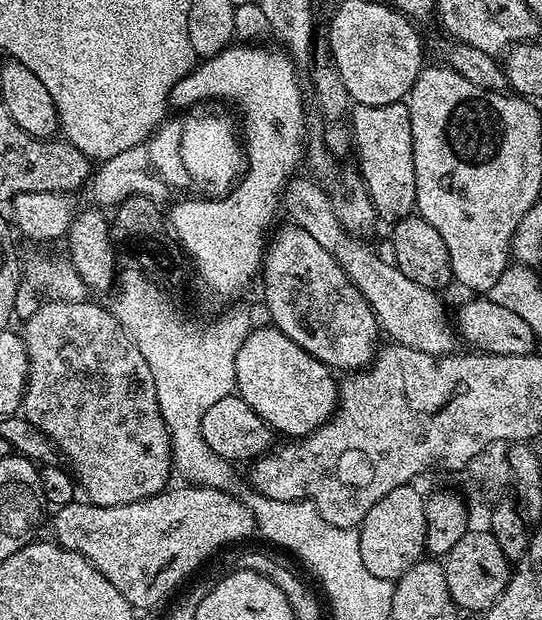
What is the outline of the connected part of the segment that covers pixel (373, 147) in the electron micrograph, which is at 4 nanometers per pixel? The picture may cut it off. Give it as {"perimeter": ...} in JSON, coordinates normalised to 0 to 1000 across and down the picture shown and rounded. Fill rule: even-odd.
{"perimeter":[[[745,163],[710,169],[657,169],[646,182],[646,221],[657,231],[657,253],[664,258],[661,277],[683,315],[696,352],[729,360],[764,344],[768,335],[768,290],[764,289],[764,237],[756,211],[756,179]]]}

